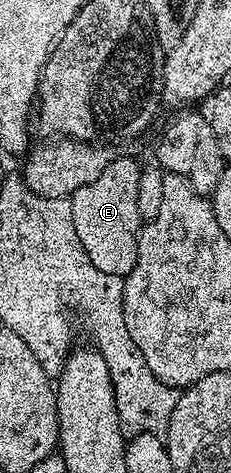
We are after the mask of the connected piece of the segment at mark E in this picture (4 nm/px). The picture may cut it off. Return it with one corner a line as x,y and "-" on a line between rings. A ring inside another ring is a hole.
114,156
93,183
79,187
71,196
76,234
91,263
107,275
124,278
137,262
137,240
141,237
139,185
142,166
129,157

